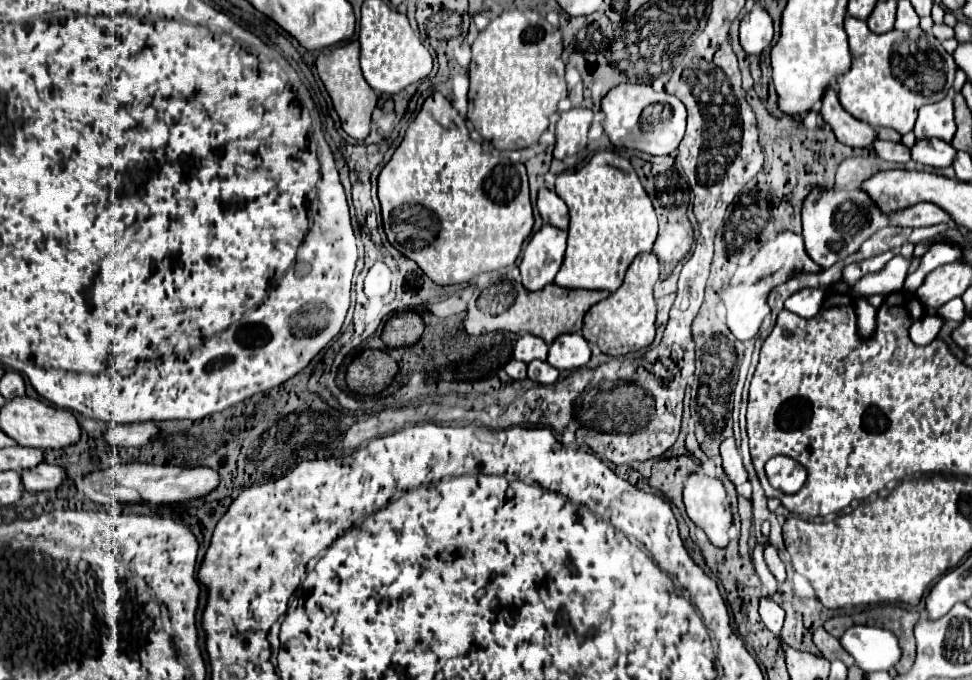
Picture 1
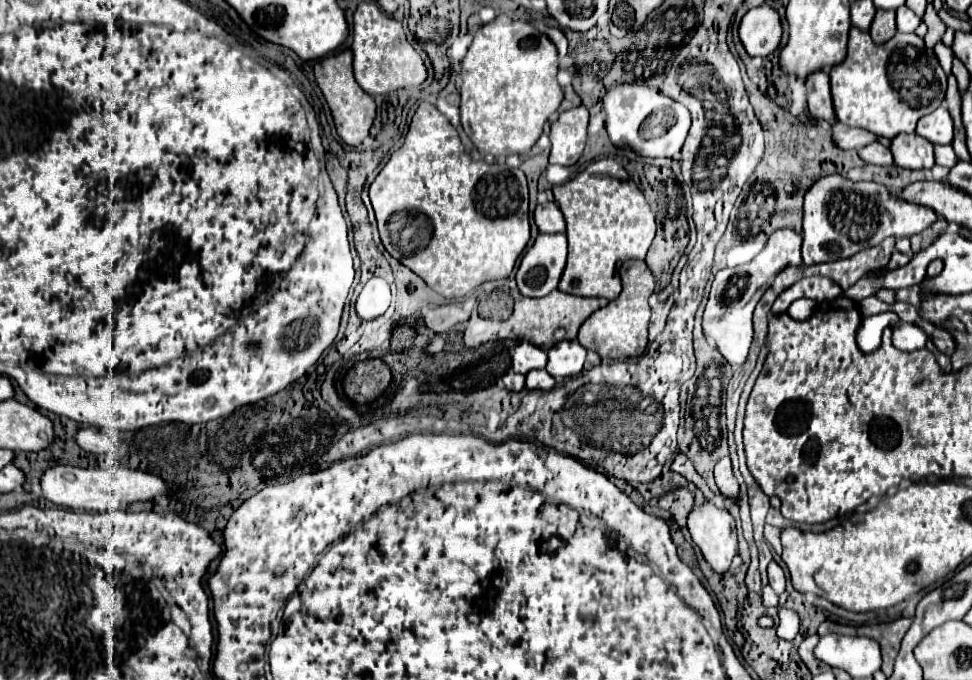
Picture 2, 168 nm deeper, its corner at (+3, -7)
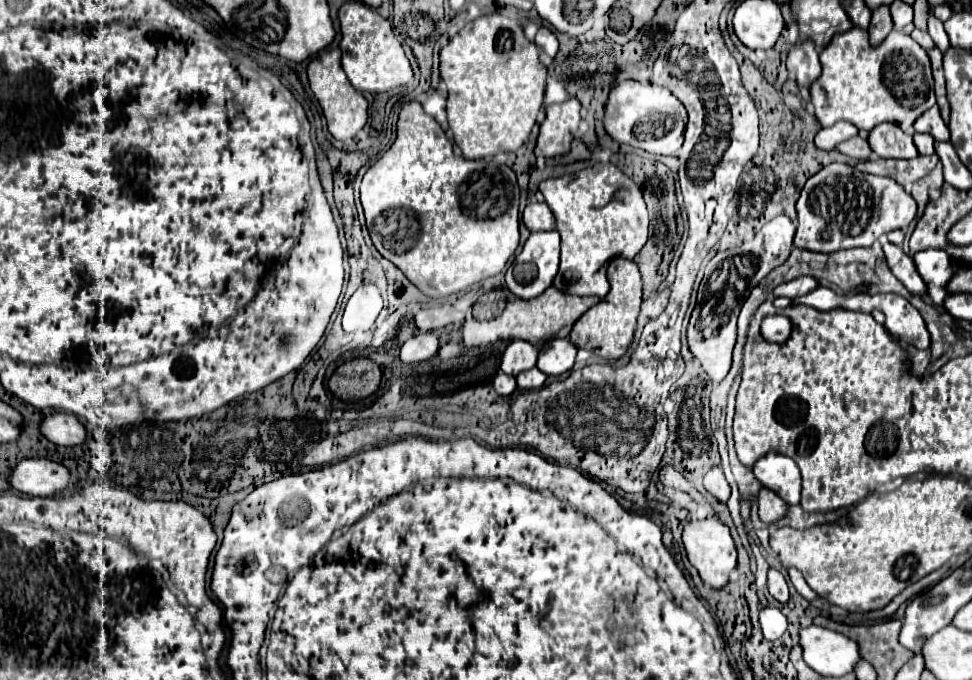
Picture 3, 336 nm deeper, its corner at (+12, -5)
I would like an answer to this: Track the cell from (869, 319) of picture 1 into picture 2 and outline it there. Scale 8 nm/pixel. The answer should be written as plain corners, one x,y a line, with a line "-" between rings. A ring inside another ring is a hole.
881,313
873,317
863,317
857,331
857,345
863,353
871,353
881,345
881,333
885,327
893,327
899,321
895,313

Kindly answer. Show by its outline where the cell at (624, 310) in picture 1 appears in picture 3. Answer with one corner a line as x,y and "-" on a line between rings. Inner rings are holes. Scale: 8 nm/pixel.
618,257
608,263
608,281
610,281
608,295
574,323
570,341
576,347
594,351
602,359
616,361
628,351
632,337
634,337
636,317
640,313
640,303
642,303
642,279
640,279
640,271
634,261

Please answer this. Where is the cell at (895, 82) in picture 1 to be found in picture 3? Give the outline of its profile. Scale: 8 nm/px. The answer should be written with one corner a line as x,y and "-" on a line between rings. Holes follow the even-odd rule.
852,27
850,31
832,37
828,47
822,49
820,63
822,63
822,75
818,77
818,81
812,83
810,97
822,127
832,127
838,121
848,121
858,129
870,131
880,123
898,123
902,131
908,131
918,119
918,115
922,115
936,103
928,53
904,31
894,29
878,47
872,47
868,43
868,31

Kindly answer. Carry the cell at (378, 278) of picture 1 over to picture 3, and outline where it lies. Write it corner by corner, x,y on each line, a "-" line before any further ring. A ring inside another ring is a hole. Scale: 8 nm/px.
362,285
356,289
356,293
348,299
342,327
344,331
356,331
356,329
370,329
382,311
382,297
376,285

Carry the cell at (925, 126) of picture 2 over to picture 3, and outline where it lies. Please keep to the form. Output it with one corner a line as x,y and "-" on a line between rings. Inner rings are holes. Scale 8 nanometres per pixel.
938,105
930,107
928,111
924,111
918,121
914,123
914,131
916,133
928,133
932,135
936,141
948,141
950,139
950,131
948,127
944,125
942,117
940,117
940,111
938,111

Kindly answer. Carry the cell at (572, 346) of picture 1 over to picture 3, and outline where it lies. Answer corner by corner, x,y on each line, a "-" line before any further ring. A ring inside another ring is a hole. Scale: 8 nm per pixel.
552,339
538,355
538,369
546,375
562,375
572,369
576,347
570,339

